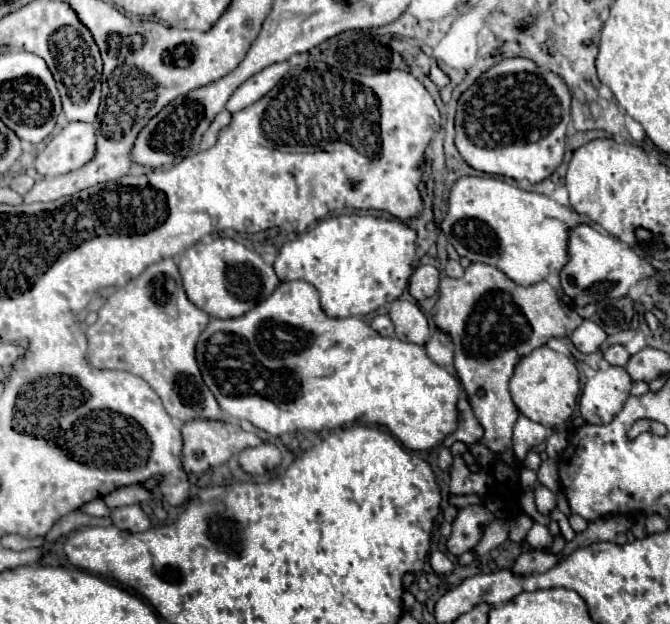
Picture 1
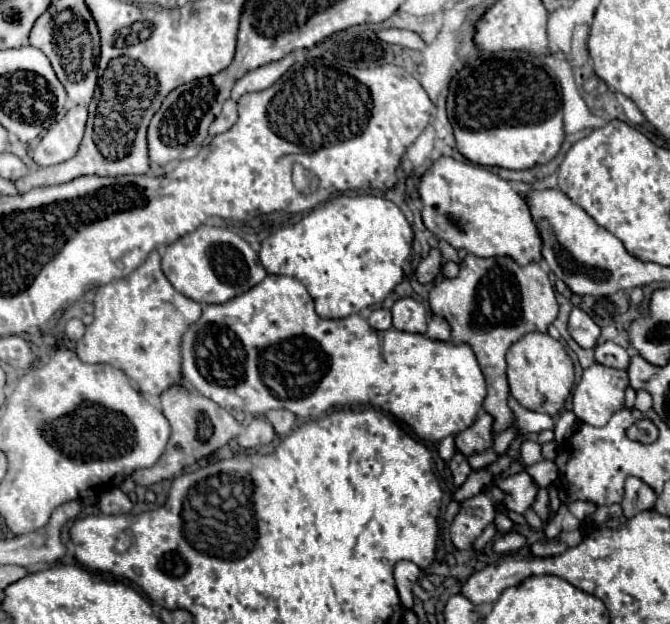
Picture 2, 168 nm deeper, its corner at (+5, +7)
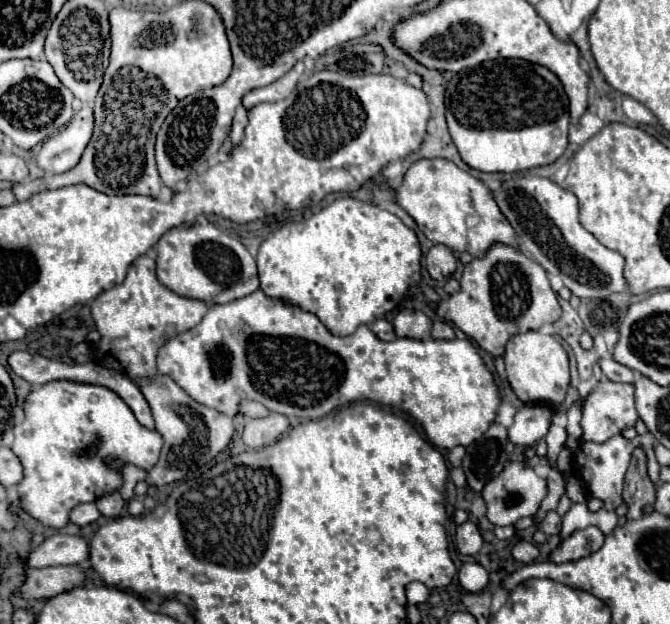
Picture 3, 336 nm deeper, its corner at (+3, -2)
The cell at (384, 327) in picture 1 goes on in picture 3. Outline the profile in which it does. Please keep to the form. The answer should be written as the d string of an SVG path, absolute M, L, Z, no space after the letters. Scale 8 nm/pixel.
M385 318L375 320L373 324L369 324L369 328L371 328L371 330L373 330L373 334L377 334L381 340L395 340L395 338L397 338L397 336L395 336L393 326L391 326Z

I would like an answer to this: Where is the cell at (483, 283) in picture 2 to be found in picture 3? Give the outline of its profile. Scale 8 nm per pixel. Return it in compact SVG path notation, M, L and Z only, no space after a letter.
M493 244L483 258L473 258L465 264L461 290L443 300L437 314L455 324L491 356L501 356L511 336L553 324L561 316L561 306L541 264L515 246Z

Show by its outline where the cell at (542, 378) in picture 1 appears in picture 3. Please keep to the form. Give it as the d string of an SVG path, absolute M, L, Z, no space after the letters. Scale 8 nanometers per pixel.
M537 330L515 334L505 346L503 360L507 380L523 402L545 402L551 406L559 406L565 400L565 392L569 386L569 360L567 352L553 336L541 334Z

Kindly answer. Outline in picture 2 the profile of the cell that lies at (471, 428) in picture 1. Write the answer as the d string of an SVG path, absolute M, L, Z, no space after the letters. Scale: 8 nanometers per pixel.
M481 411L475 425L471 425L463 433L455 435L457 451L461 451L465 457L469 457L473 453L487 451L491 447L491 443L493 443L493 439L491 439L491 423L493 423L493 417L489 413L485 413L485 411Z

